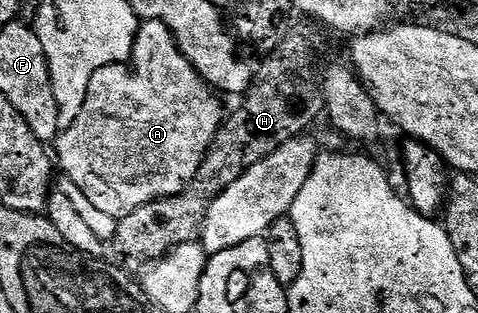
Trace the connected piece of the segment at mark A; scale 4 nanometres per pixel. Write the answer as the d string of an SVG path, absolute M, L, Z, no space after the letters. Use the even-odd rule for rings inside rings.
M143 20L139 26L139 33L135 36L135 45L131 51L129 63L111 64L108 68L97 70L97 74L93 74L93 78L89 82L89 94L85 98L85 106L81 106L81 114L77 114L77 118L68 128L60 131L57 137L57 145L59 144L59 156L57 152L58 167L60 164L63 167L64 174L73 183L80 184L83 187L83 192L87 195L89 202L88 205L92 209L109 214L115 220L120 221L123 217L133 214L133 210L137 210L137 206L145 206L154 200L172 196L181 190L185 190L185 186L189 186L189 182L197 174L201 162L207 157L213 138L219 132L219 128L223 125L225 119L223 104L214 95L216 93L212 86L200 76L199 71L188 60L186 53L180 47L179 41L175 39L171 27L161 20Z

